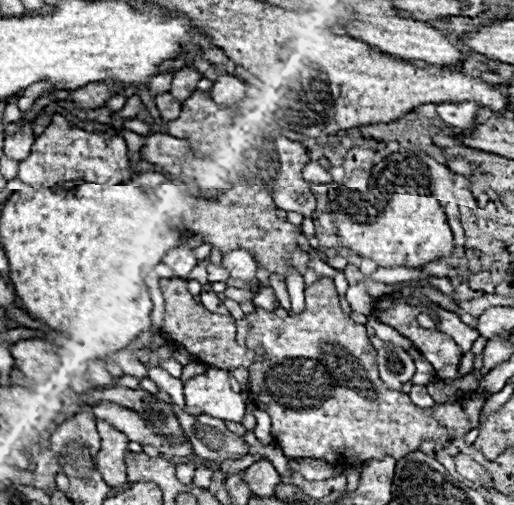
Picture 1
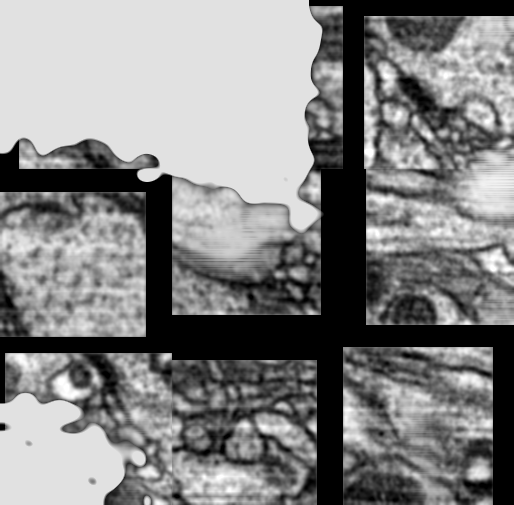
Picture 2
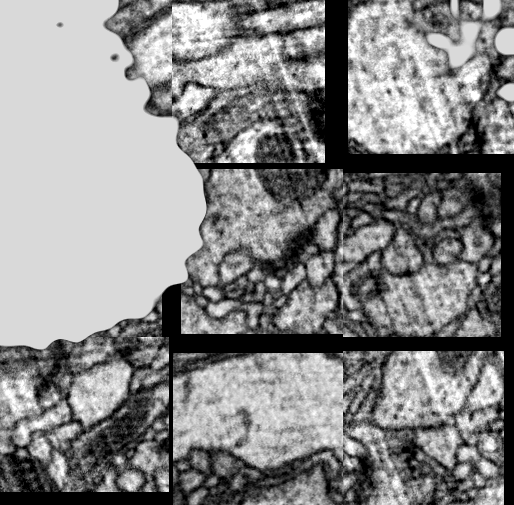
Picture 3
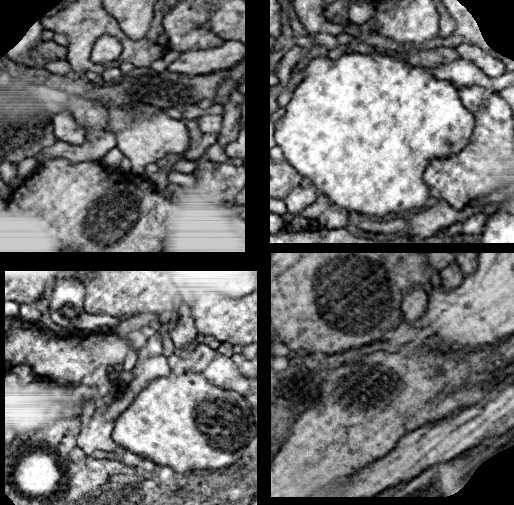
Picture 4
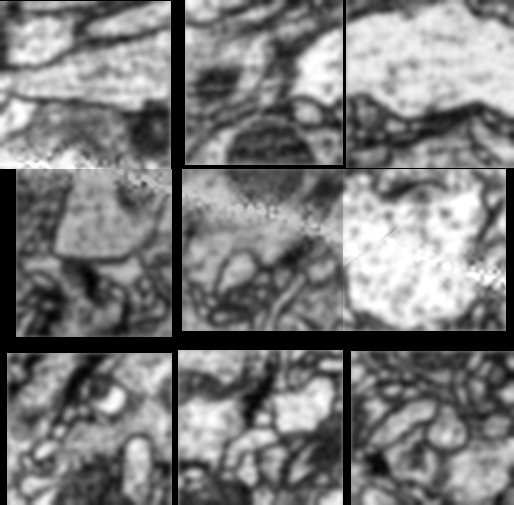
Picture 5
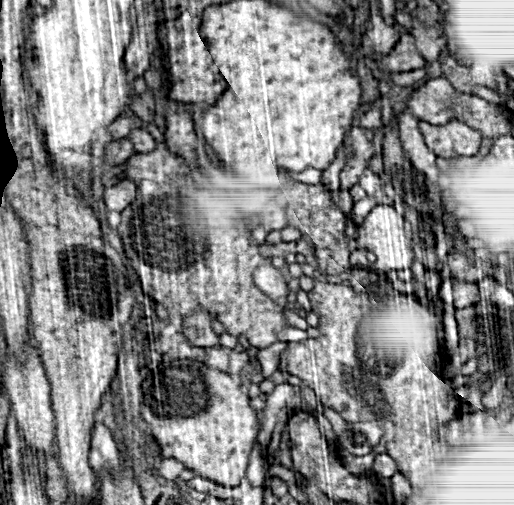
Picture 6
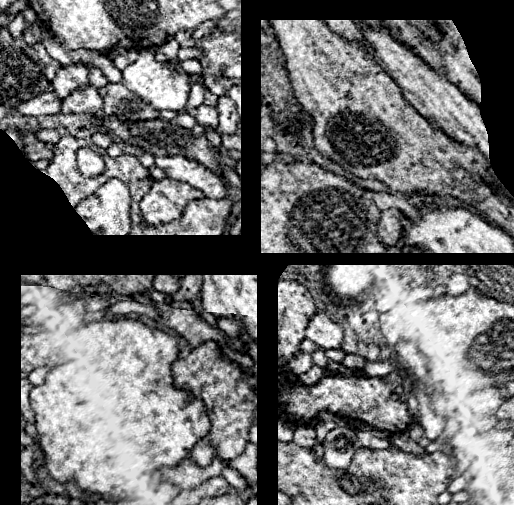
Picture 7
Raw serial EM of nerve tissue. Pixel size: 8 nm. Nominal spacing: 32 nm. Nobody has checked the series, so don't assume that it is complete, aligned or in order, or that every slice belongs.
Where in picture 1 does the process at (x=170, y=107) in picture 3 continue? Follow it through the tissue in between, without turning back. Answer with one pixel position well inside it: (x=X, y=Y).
(x=227, y=89)

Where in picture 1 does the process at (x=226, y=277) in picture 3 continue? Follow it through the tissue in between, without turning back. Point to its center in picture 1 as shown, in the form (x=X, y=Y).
(x=239, y=265)

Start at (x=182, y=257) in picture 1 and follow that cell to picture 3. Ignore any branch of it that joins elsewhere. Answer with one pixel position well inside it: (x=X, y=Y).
(x=318, y=269)

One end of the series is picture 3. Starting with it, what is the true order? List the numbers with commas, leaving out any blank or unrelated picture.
3, 2, 5, 4, 7, 6, 1

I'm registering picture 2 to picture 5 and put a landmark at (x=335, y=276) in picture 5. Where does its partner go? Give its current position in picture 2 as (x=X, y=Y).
(x=381, y=118)

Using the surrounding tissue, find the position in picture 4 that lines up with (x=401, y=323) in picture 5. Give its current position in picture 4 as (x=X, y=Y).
(x=301, y=95)

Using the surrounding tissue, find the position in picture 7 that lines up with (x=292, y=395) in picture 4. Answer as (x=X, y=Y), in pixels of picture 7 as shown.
(x=288, y=116)

